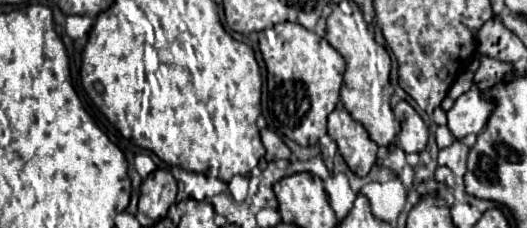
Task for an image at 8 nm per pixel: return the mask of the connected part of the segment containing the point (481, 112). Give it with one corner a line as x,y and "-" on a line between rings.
478,89
466,91
446,113
450,133
456,139
462,139
468,133
480,133
480,127
484,127
484,119
488,119
488,111
492,111
492,103
484,103

